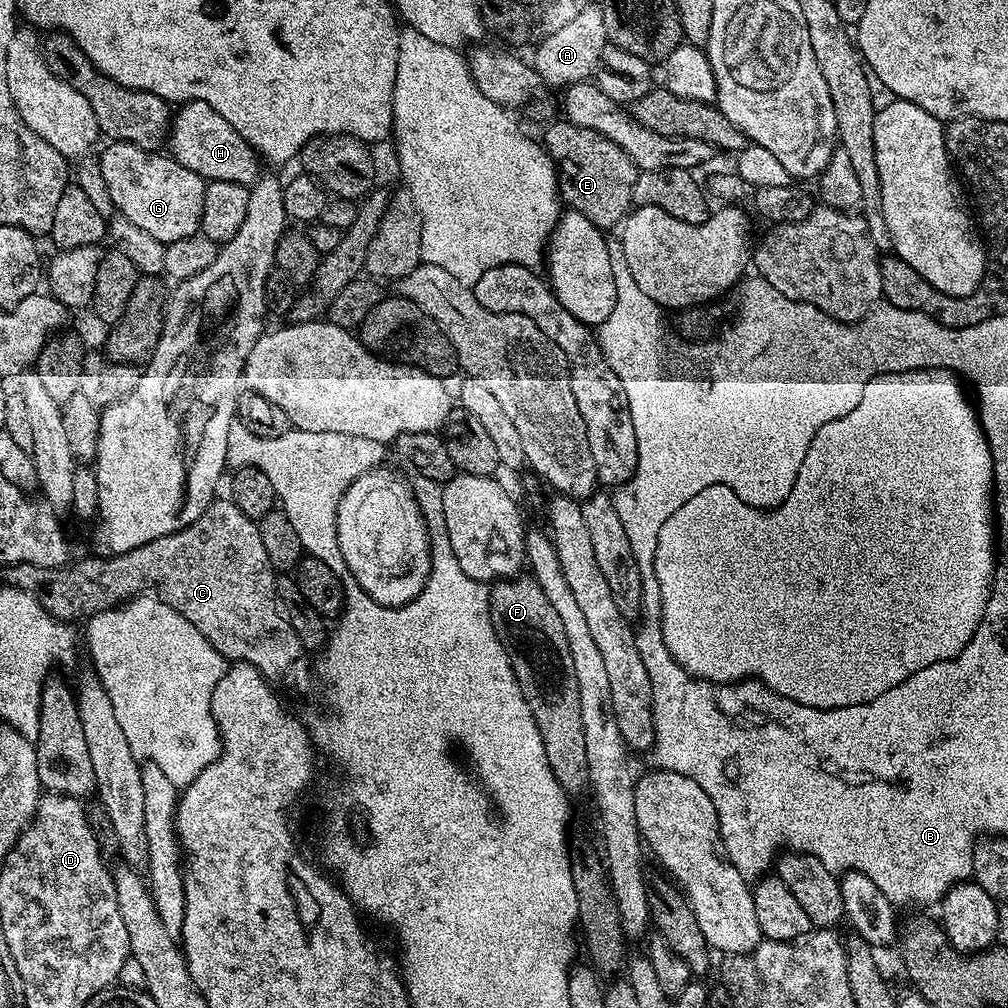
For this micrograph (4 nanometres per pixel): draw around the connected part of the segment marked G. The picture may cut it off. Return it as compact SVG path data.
M112 142L107 145L109 148L104 153L99 153L98 159L102 166L102 178L106 178L106 187L110 189L110 198L114 202L117 213L126 218L130 218L130 222L134 222L134 226L146 230L146 234L150 234L154 238L158 238L166 246L178 242L182 238L190 238L200 232L200 219L202 218L202 198L204 196L205 180L198 174L194 174L186 166L182 166L178 161L172 159L171 155L161 154L160 152L147 152L133 144L122 144L119 142Z

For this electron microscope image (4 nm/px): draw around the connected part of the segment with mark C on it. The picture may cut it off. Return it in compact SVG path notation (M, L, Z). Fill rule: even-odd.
M231 498L220 499L213 499L208 509L190 526L174 534L154 538L154 542L146 542L146 546L138 546L126 554L106 557L89 554L77 568L13 564L7 569L7 583L30 594L51 616L61 622L75 621L75 616L80 616L83 612L92 614L97 610L115 608L135 600L137 596L149 596L182 614L182 618L191 622L192 627L208 639L210 646L214 646L214 650L225 661L254 666L277 689L304 692L314 681L310 660L308 664L309 653L302 646L298 634L294 634L294 626L290 626L284 606L276 597L278 573L272 567L270 558L266 558L259 523L242 514L242 510L238 510Z

